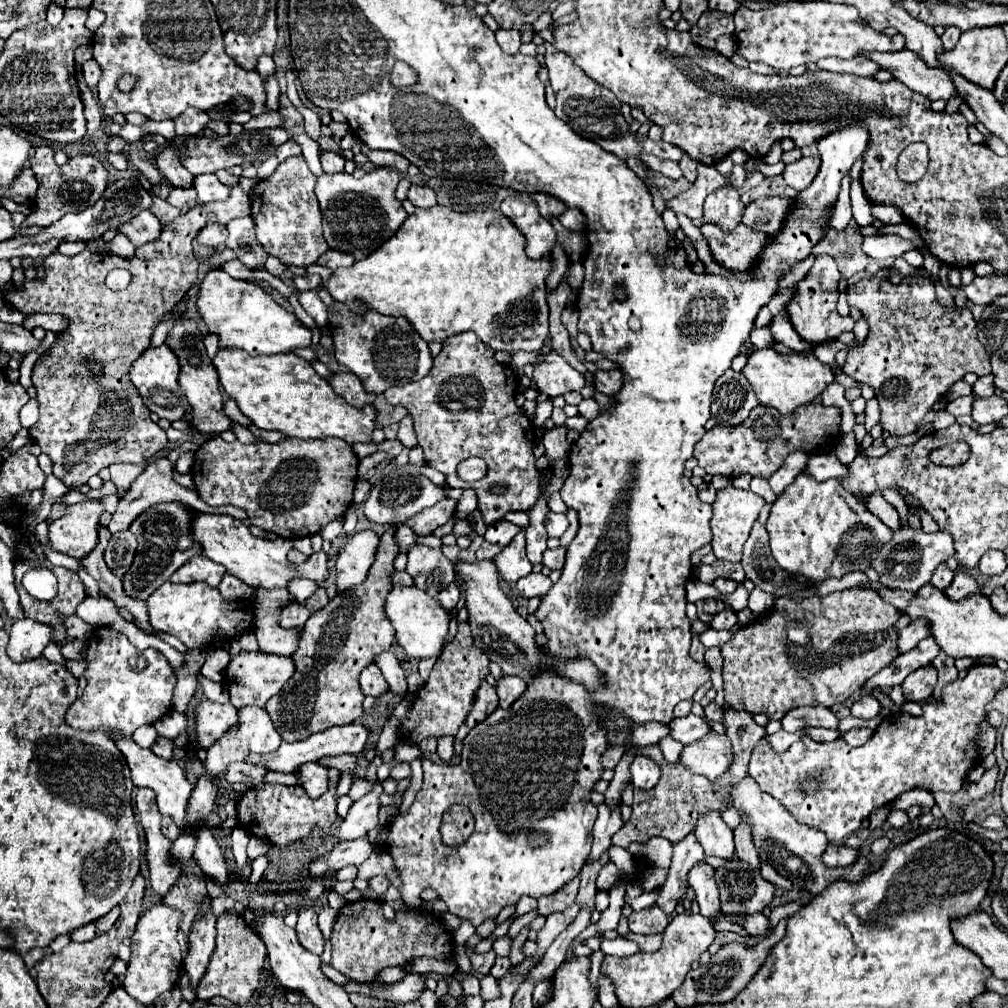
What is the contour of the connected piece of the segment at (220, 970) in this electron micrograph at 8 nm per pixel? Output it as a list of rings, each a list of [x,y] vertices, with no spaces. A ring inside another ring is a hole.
[[[221,913],[217,917],[217,953],[211,957],[211,965],[199,983],[199,999],[211,999],[213,995],[221,995],[235,1005],[247,1005],[253,993],[259,989],[259,979],[265,963],[265,945],[253,933],[253,929],[243,921],[237,913]]]

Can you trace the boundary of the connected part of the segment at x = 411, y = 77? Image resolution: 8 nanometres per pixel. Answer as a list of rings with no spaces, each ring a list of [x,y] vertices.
[[[397,61],[391,73],[391,83],[395,87],[407,87],[407,85],[413,85],[415,81],[417,81],[415,69],[411,69],[411,65],[407,65],[405,61]]]

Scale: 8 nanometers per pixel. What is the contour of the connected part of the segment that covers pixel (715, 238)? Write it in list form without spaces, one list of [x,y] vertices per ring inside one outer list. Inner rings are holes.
[[[705,223],[699,227],[703,237],[707,239],[715,261],[733,271],[753,271],[759,267],[763,249],[771,243],[771,235],[755,233],[755,229],[747,229],[747,225],[735,227],[731,233],[723,233],[719,227]]]

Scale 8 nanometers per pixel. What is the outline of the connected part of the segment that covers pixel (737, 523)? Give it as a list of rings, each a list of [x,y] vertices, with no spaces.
[[[733,485],[719,489],[717,499],[713,501],[713,519],[711,519],[711,529],[713,529],[713,553],[717,559],[725,561],[741,561],[743,557],[743,545],[751,533],[753,523],[759,517],[761,507],[765,505],[765,499],[759,497],[757,493],[751,493],[751,489],[737,489]]]

